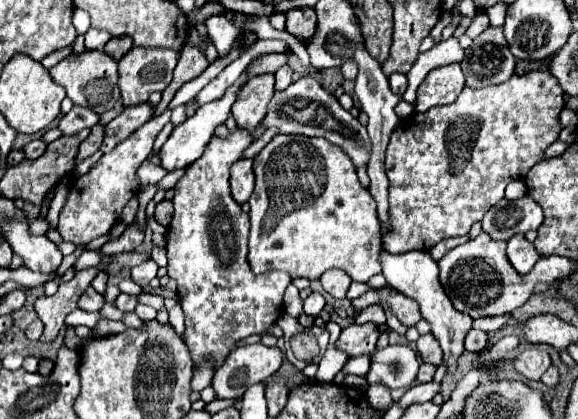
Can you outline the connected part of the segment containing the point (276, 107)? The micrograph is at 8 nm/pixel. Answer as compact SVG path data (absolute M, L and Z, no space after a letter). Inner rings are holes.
M303 76L301 80L293 82L287 90L275 92L273 100L267 106L267 116L263 120L265 128L279 128L283 134L303 134L303 136L321 136L329 142L343 146L343 150L351 156L355 168L367 164L371 142L367 136L365 126L359 124L347 110L341 108L335 96L331 96L313 76Z

